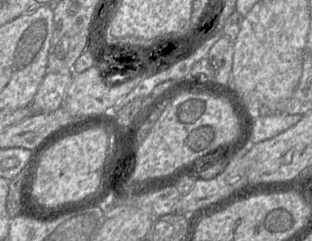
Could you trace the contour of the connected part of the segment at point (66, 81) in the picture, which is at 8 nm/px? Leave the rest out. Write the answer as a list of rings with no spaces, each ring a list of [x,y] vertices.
[[[47,72],[31,104],[34,113],[50,113],[61,108],[73,79],[71,73]]]

